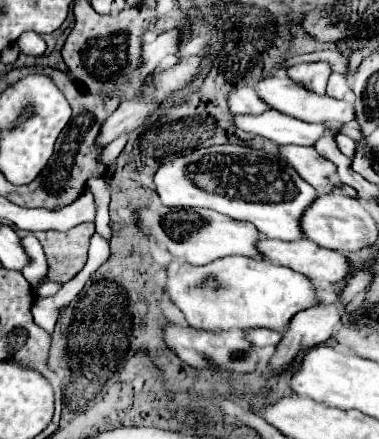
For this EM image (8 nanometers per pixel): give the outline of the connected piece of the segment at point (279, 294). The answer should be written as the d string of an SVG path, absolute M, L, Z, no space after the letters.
M223 257L203 267L171 261L165 265L167 293L183 311L187 323L207 331L267 327L285 331L291 317L301 309L317 305L317 295L309 279L289 267L273 265L267 259Z

